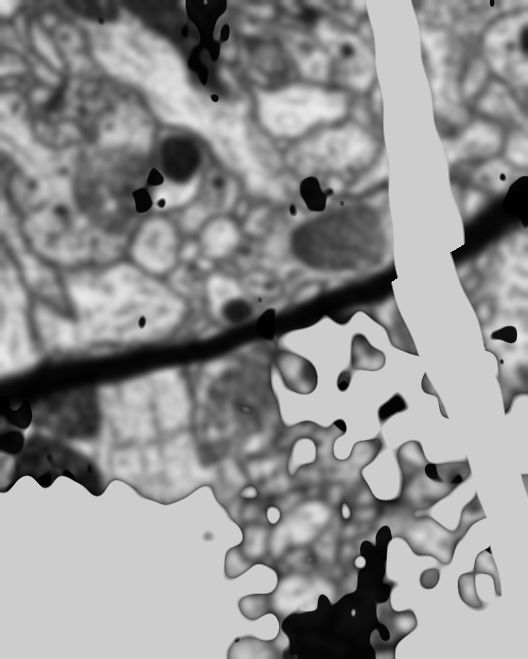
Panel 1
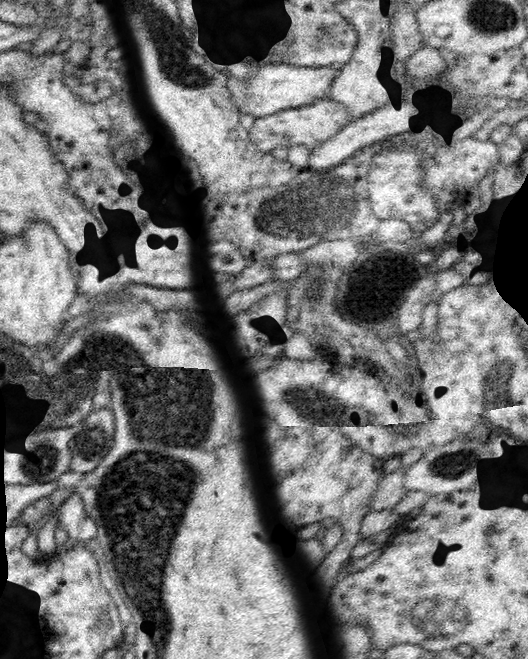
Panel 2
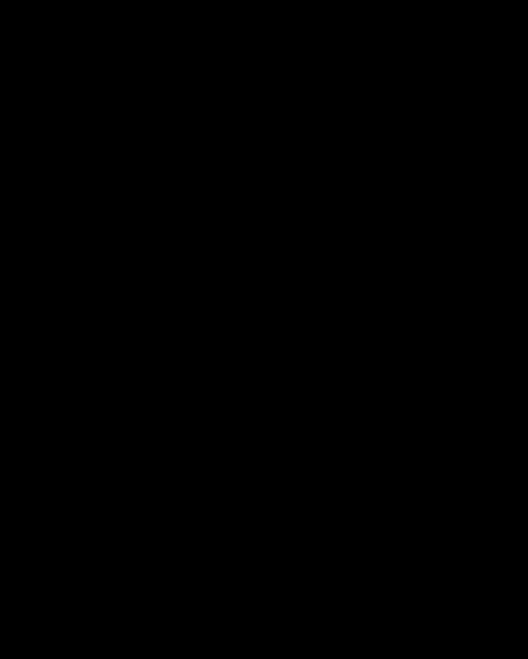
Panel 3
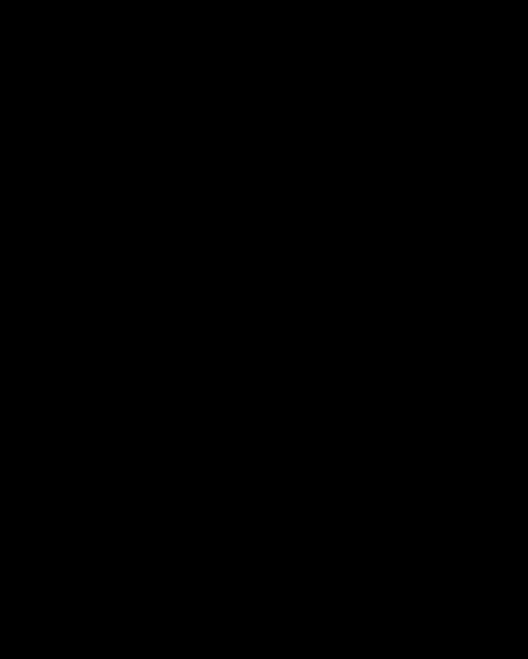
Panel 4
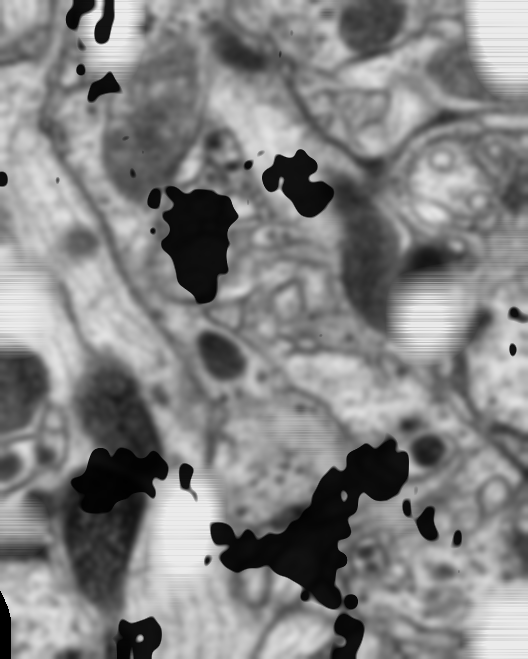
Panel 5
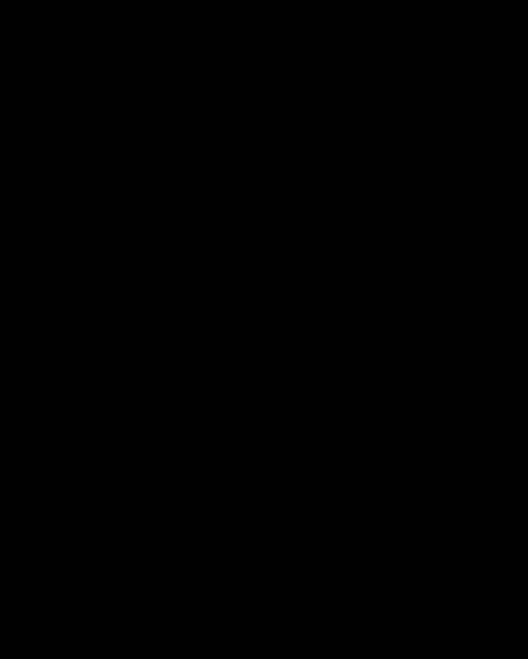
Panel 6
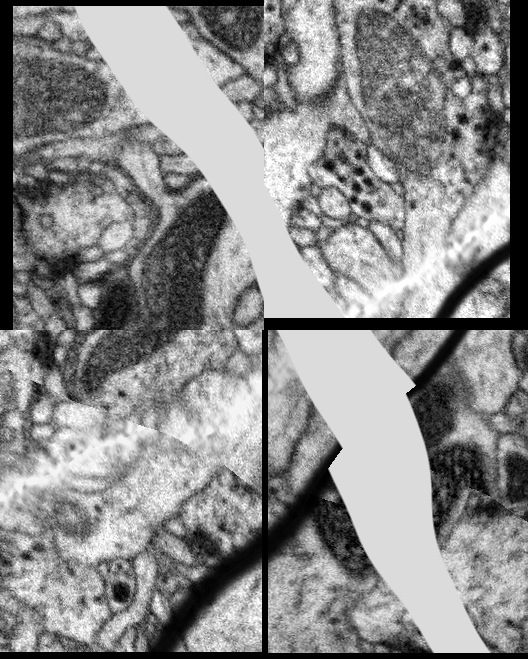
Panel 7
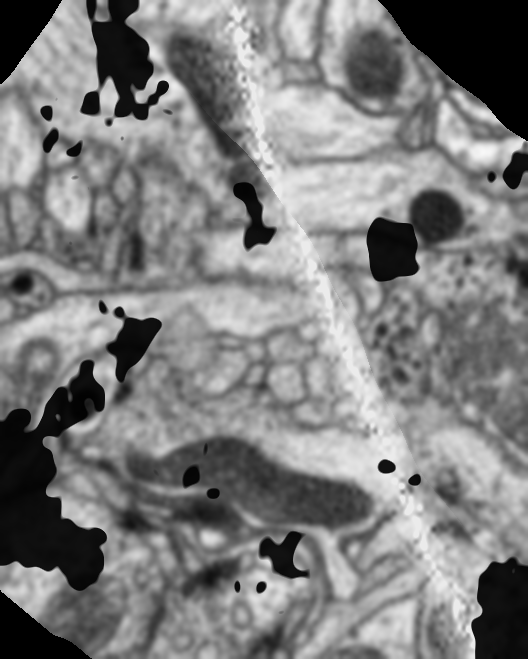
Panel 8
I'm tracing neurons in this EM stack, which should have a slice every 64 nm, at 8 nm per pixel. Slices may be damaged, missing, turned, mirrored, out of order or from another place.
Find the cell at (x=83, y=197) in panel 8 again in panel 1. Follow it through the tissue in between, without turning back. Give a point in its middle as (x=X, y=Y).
(x=306, y=521)

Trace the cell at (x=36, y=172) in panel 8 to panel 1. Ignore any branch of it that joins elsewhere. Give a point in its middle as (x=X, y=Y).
(x=306, y=601)

